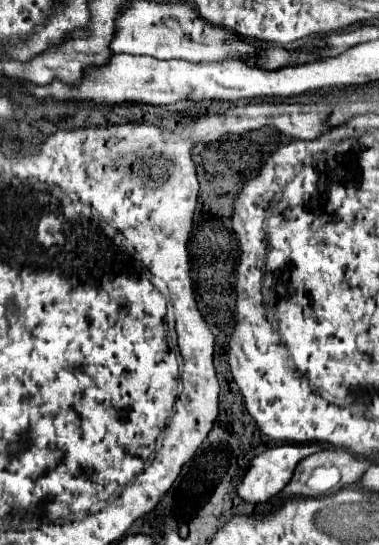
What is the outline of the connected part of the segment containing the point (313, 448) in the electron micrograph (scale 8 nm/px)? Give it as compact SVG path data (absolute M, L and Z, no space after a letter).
M278 445L266 449L252 459L246 477L238 485L238 495L250 503L276 497L292 479L296 465L320 449L322 445Z

